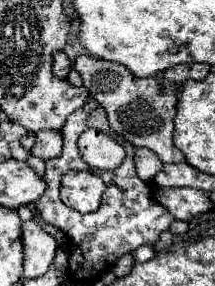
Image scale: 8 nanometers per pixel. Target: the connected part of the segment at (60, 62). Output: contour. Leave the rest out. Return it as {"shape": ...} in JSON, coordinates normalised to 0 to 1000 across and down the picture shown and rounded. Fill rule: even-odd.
{"shape":[[[260,182],[251,189],[251,259],[270,266],[270,273],[307,273],[316,266],[316,252],[326,252],[326,203],[298,189],[298,182]]]}

